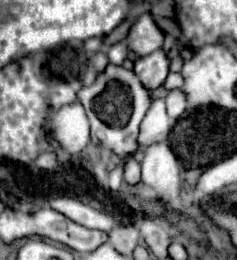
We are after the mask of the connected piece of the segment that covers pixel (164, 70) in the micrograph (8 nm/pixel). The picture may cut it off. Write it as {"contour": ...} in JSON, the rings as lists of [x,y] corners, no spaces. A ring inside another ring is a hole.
{"contour":[[[166,49],[158,53],[150,53],[148,57],[138,57],[134,63],[134,73],[140,77],[146,89],[158,89],[168,77],[170,61],[166,57]]]}

